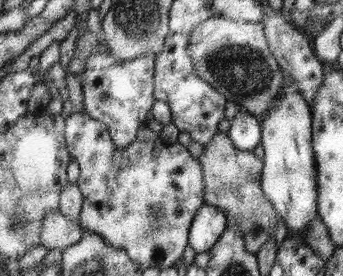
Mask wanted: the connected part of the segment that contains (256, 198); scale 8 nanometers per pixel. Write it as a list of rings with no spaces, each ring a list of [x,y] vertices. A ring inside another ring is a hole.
[[[226,132],[216,133],[213,141],[204,147],[205,150],[198,161],[203,167],[203,180],[206,182],[206,204],[226,213],[230,225],[238,227],[240,232],[244,233],[248,252],[254,254],[260,252],[271,242],[276,229],[275,205],[272,205],[271,201],[264,196],[262,189],[263,160],[252,155],[250,150],[237,148]]]

